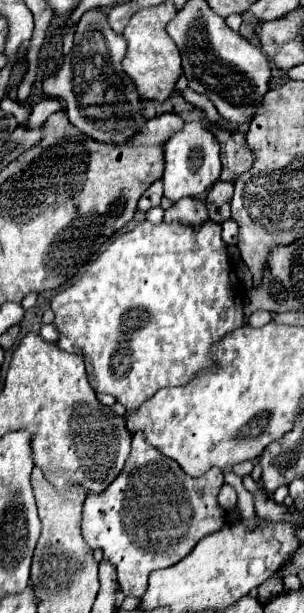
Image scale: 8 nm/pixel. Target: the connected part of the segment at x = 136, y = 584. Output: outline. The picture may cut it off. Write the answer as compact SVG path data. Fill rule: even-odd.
M136 433L122 473L104 493L88 495L84 503L82 535L90 547L102 549L104 559L116 567L122 593L142 597L142 585L152 571L172 567L184 559L202 537L218 531L226 523L226 511L218 505L218 491L222 485L220 469L210 469L204 477L194 479L172 459L150 447L144 435ZM168 527L188 527L188 531L182 537L174 537L172 531L166 531Z

